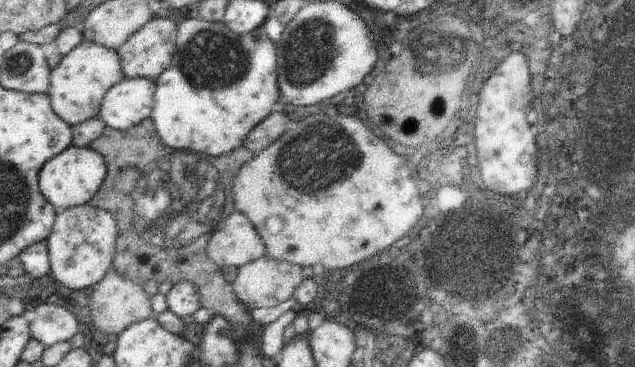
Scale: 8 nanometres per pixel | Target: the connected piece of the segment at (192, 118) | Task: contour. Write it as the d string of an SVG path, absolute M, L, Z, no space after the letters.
M185 18L177 26L176 52L170 68L155 81L154 106L150 117L160 140L176 151L196 151L211 157L221 157L240 148L248 134L273 113L272 106L281 97L274 50L273 42L266 36L262 25L238 36L220 21L209 23L199 18Z

